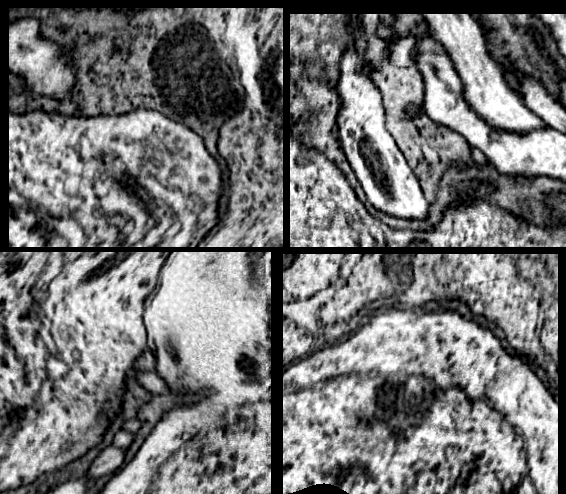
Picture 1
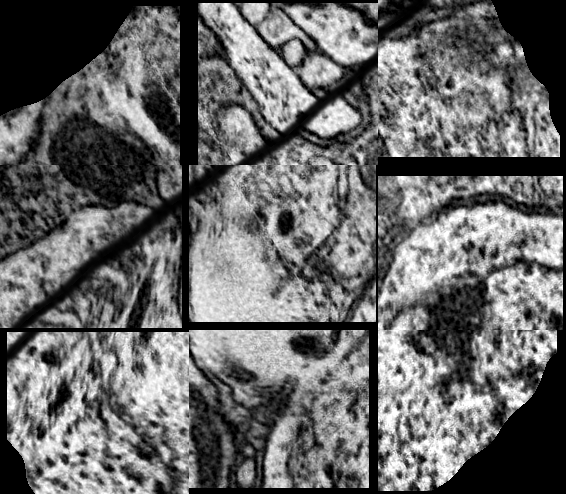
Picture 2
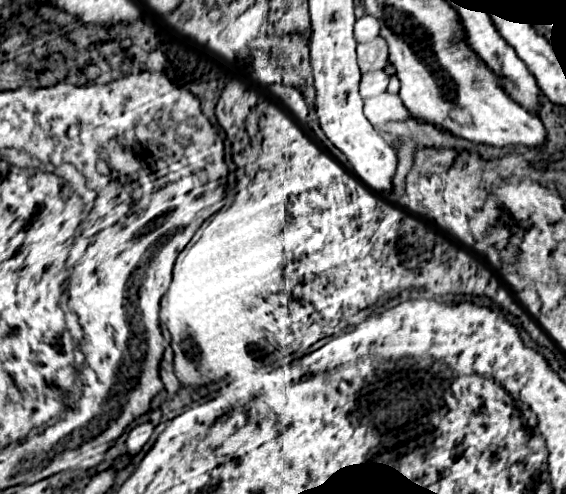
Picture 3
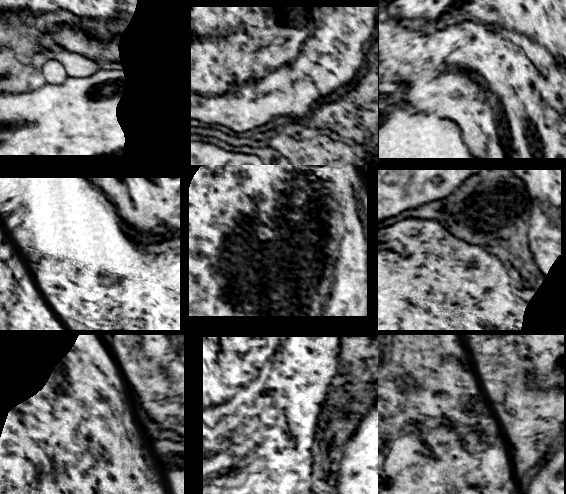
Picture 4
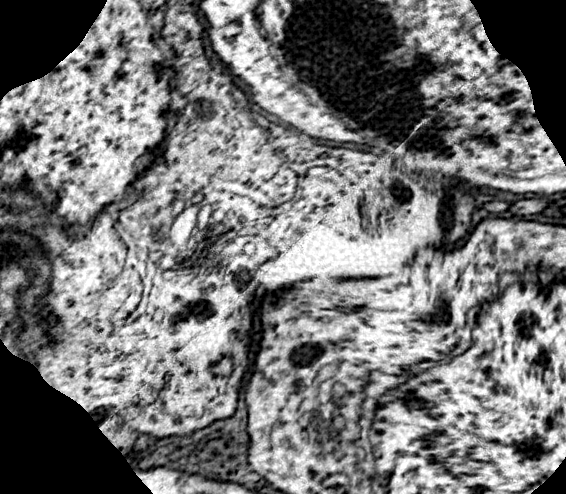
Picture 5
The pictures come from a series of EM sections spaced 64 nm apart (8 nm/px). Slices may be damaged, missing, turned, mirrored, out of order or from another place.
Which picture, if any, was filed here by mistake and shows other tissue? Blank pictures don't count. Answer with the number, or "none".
none

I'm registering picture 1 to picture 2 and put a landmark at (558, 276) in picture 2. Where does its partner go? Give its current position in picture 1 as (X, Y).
(502, 426)

